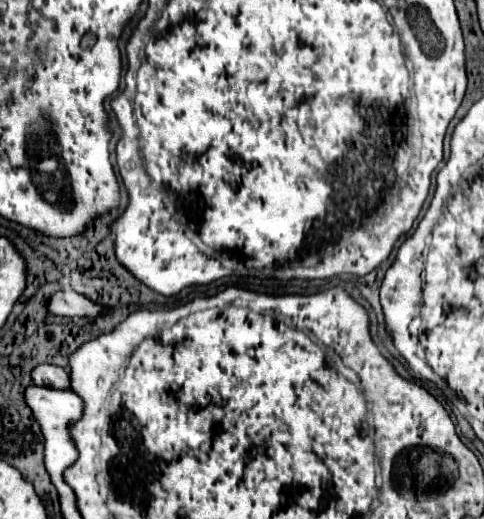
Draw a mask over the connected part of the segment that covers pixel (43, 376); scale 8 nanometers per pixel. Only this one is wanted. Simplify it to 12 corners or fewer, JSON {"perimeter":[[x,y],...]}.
{"perimeter":[[52,364],[36,366],[36,386],[70,390],[70,372]]}

